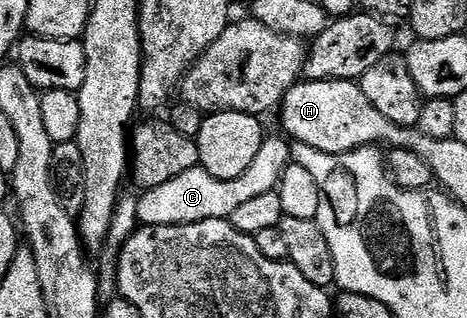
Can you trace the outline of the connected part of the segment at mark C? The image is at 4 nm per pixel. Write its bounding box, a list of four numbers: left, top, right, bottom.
[137,138,291,227]

